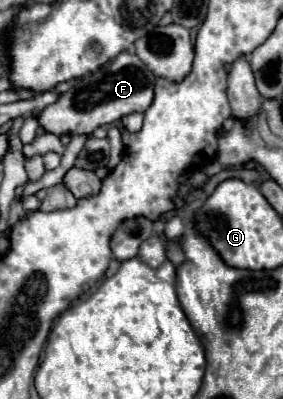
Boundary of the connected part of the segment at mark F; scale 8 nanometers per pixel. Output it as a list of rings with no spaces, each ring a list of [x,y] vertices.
[[[124,51],[110,65],[86,75],[62,93],[58,101],[42,109],[38,121],[54,135],[92,133],[96,127],[120,121],[130,113],[144,113],[154,101],[154,81],[154,73],[136,55]]]

